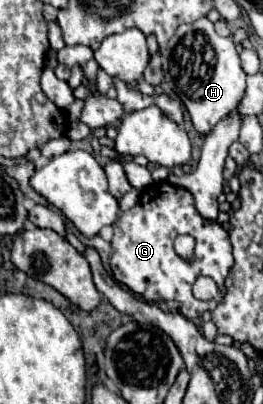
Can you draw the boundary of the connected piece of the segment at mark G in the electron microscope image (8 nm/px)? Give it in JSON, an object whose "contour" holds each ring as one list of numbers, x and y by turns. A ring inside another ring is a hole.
{"contour":[[169,182,151,184,141,192,135,208,119,214,113,230,113,254,109,260,111,272,119,284,127,286,147,302,179,302,185,318,199,318,205,310,213,310,209,308,211,302,201,302,191,294,195,278,203,274,211,276,219,286,219,296,213,304,219,304,221,298,225,298,225,278,233,266,229,234,219,222,205,222,205,218,193,210,193,194,189,194,189,190,181,190,181,186],[179,234,191,234,197,242,193,264,185,262,173,250,173,240]]}

